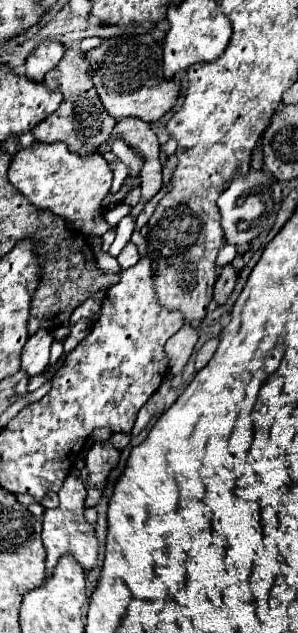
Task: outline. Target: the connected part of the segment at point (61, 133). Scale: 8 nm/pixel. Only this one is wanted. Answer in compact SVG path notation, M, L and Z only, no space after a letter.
M68 49L64 53L62 61L50 73L46 73L44 85L46 87L56 87L64 95L64 101L50 117L46 117L46 121L38 123L30 131L34 135L34 139L42 141L42 143L62 141L70 147L72 153L78 153L78 155L96 153L98 147L104 141L108 141L108 135L110 135L112 127L116 125L116 119L112 119L106 113L106 109L102 107L98 95L94 93L94 85L92 85L90 75L88 75L88 61L84 59L84 53Z

